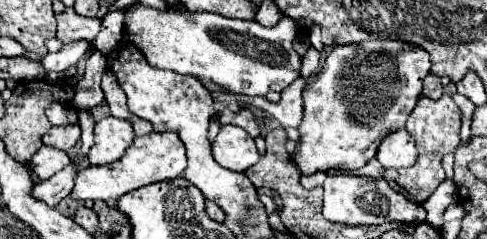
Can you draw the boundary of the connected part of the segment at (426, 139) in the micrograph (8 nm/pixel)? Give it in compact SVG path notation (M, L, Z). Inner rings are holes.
M448 93L442 95L438 101L430 101L428 97L420 97L408 123L406 123L408 133L414 135L420 157L414 167L398 170L396 177L388 177L388 173L386 173L384 179L388 181L388 185L392 189L396 189L398 193L402 193L406 199L410 199L414 203L424 203L436 191L436 187L444 181L442 157L446 153L454 153L454 149L458 147L460 125L462 125L462 113Z

